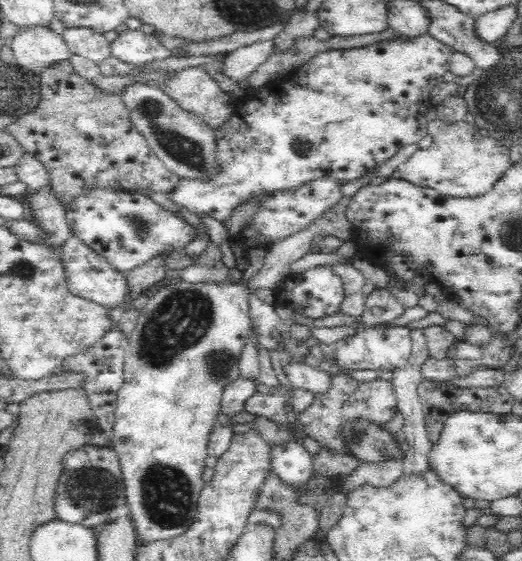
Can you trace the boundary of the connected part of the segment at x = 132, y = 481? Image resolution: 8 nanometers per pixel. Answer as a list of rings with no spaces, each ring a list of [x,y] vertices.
[[[340,199],[322,218],[316,219],[311,227],[274,243],[266,253],[264,265],[250,278],[246,286],[234,284],[230,280],[200,281],[194,284],[178,280],[159,289],[139,310],[136,326],[128,335],[129,345],[124,352],[123,384],[117,393],[110,447],[121,464],[126,501],[130,505],[129,512],[136,530],[141,536],[140,542],[178,536],[194,523],[199,494],[205,484],[202,473],[207,458],[206,446],[221,410],[224,386],[241,376],[237,363],[250,332],[249,296],[259,288],[275,289],[286,276],[290,276],[290,264],[308,253],[308,246],[318,232],[323,230],[327,236],[350,240],[350,223],[345,215],[350,199]]]

